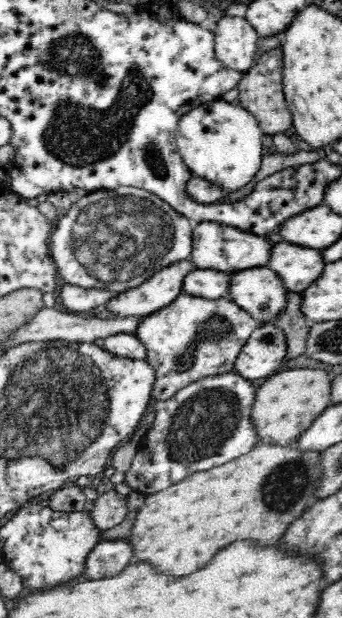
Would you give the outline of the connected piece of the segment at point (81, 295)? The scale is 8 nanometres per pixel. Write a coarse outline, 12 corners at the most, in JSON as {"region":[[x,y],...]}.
{"region":[[64,283],[57,306],[85,312],[116,294],[109,288]]}

